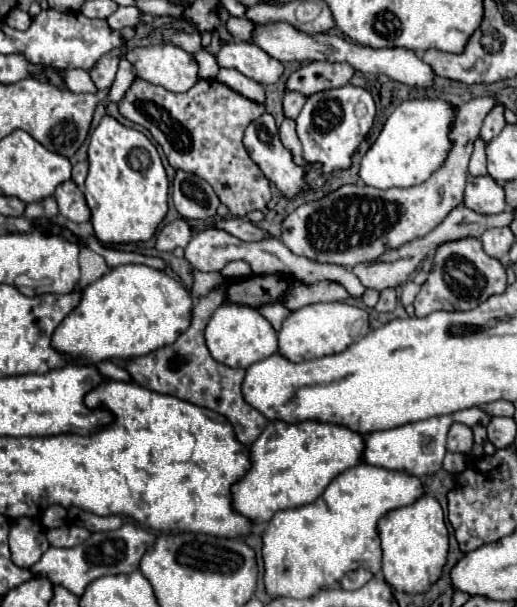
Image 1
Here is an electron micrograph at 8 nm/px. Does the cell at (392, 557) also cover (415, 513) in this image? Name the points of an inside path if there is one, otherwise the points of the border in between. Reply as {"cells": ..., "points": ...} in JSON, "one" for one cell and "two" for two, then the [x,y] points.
{"cells":"one","points":[[411,555]]}

